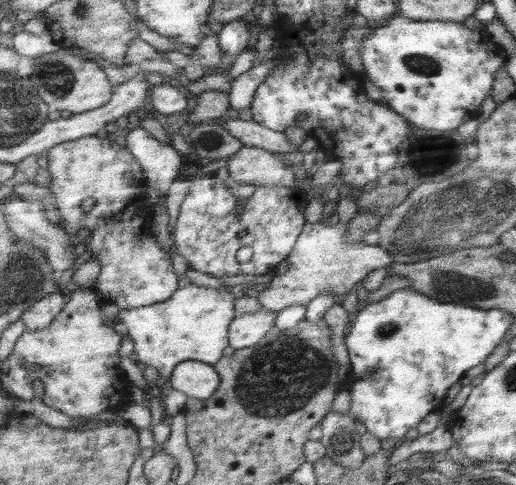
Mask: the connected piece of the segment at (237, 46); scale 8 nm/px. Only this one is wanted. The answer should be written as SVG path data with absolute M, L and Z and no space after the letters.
M242 18L236 19L223 25L221 31L216 34L218 45L222 48L221 52L225 53L221 60L221 72L227 73L236 57L248 47L250 31L253 28L248 27L247 23Z

